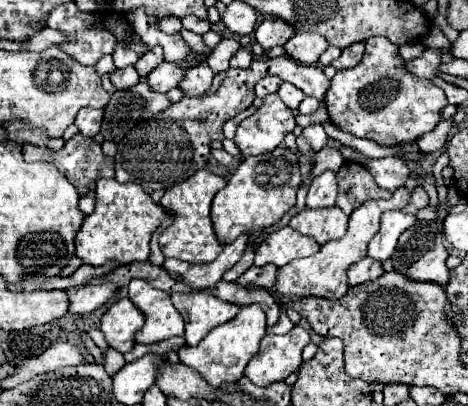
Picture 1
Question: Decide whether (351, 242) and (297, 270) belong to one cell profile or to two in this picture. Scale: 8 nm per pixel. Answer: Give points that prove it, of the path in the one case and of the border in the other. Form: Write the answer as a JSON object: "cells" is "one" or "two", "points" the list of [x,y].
{"cells":"one","points":[[314,267]]}

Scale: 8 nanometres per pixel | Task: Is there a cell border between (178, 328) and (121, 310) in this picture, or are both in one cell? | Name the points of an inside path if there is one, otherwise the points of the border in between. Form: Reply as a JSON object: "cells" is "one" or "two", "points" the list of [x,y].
{"cells":"two","points":[[128,296],[145,317],[144,326],[135,336],[137,343]]}

